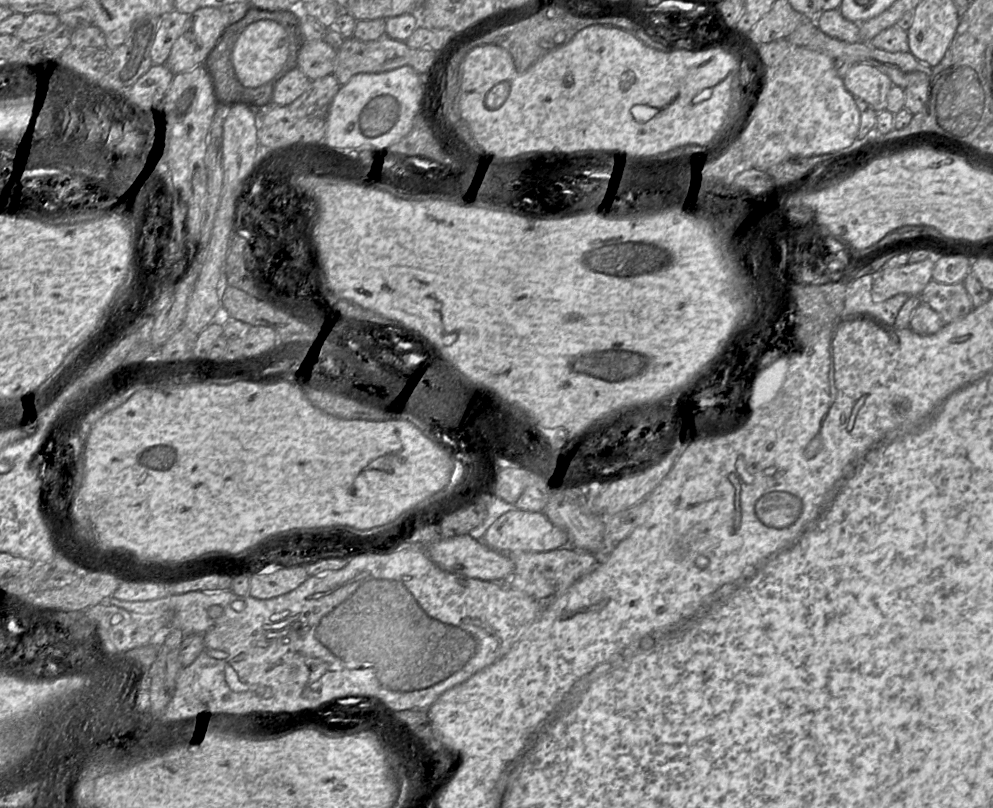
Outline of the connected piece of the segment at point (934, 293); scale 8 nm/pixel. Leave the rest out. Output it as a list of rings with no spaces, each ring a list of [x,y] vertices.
[[[931,280],[920,298],[941,316],[945,324],[961,320],[974,309],[963,283],[943,284]]]

